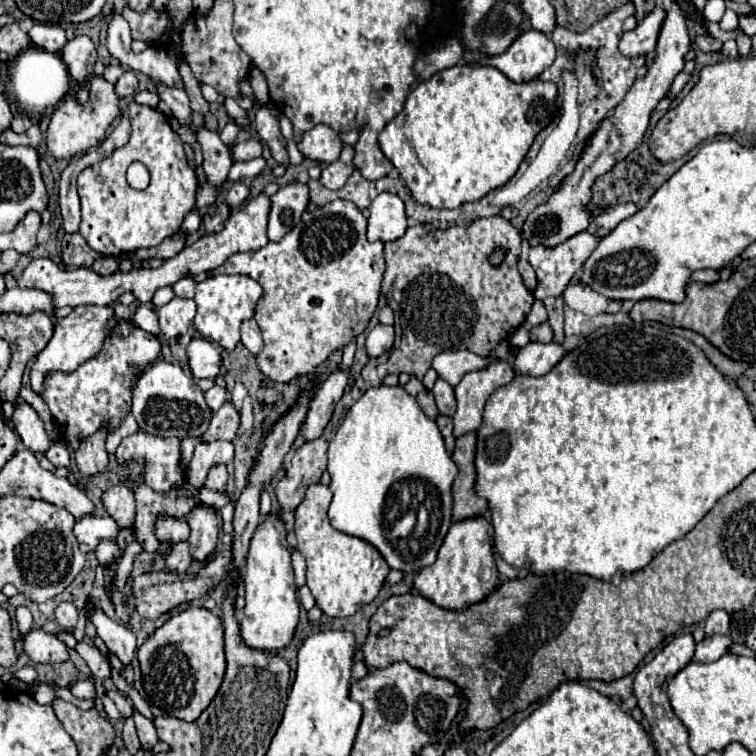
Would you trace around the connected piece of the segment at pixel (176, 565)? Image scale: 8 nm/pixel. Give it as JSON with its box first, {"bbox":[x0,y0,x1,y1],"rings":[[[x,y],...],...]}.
{"bbox":[166,542,192,574],"rings":[[[180,542],[180,544],[176,544],[174,550],[170,552],[170,556],[168,556],[168,560],[166,560],[166,566],[168,566],[168,570],[172,570],[172,572],[184,574],[184,572],[188,570],[190,562],[192,562],[192,558],[190,558],[190,554],[188,554],[188,542]]]}

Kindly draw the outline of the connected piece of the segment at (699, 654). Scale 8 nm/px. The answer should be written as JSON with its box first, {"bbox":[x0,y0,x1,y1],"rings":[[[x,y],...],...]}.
{"bbox":[694,634,734,662],"rings":[[[720,634],[706,636],[700,644],[696,644],[694,660],[698,660],[698,662],[714,662],[714,660],[722,658],[730,650],[732,644],[734,642],[732,642],[730,636],[720,636]]]}

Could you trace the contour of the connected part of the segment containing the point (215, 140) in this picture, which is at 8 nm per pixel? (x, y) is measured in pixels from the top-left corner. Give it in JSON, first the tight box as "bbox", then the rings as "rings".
{"bbox":[194,124,232,184],"rings":[[[204,124],[194,128],[194,136],[196,136],[196,140],[198,140],[200,148],[202,148],[202,154],[204,154],[202,168],[206,172],[206,178],[212,184],[224,184],[226,174],[228,174],[228,170],[232,166],[228,146],[222,144],[218,132],[204,128]]]}

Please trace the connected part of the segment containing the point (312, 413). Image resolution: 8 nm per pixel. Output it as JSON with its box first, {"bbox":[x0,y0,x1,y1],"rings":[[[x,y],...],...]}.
{"bbox":[302,370,350,440],"rings":[[[334,370],[318,388],[316,396],[310,402],[306,420],[302,424],[302,434],[306,436],[306,440],[314,440],[318,438],[326,424],[332,418],[332,412],[338,404],[338,400],[344,396],[344,390],[350,382],[350,370]]]}

